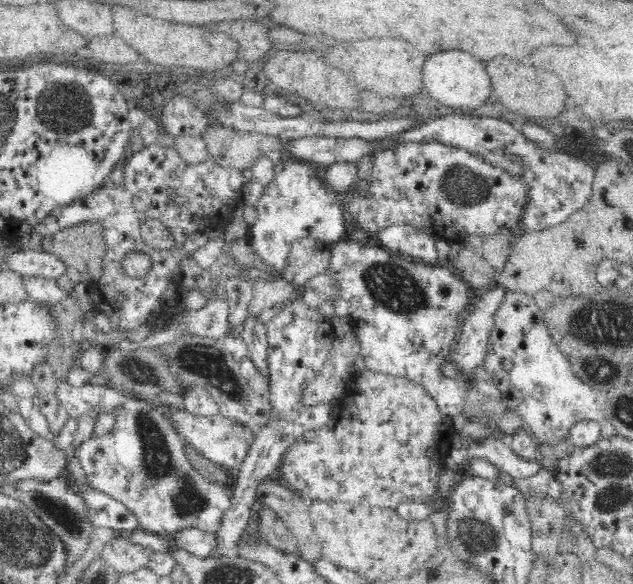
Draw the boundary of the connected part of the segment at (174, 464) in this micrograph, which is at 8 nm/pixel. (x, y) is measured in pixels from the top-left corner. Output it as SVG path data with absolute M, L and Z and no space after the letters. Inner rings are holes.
M62 383L59 397L69 417L80 416L86 409L90 409L90 405L101 405L103 412L115 409L114 427L104 437L92 437L94 441L90 445L90 459L77 463L90 484L108 492L138 514L142 529L169 536L192 528L218 531L222 525L223 512L230 505L229 482L209 481L202 472L192 467L186 456L185 444L172 433L161 412L154 411L156 403L139 400L131 395L124 396L118 389L94 383ZM100 451L106 455L100 455ZM96 459L108 459L108 469L112 475L106 475L104 463L96 463Z

